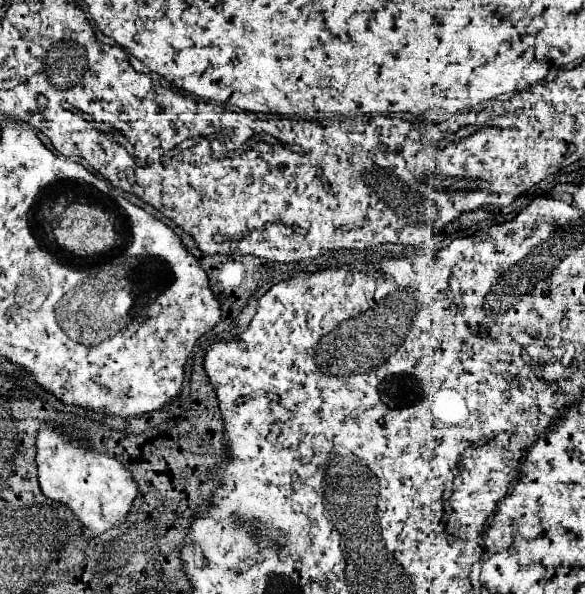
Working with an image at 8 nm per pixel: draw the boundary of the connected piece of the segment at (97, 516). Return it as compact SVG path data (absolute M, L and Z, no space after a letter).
M53 425L39 429L37 467L43 495L73 511L75 519L83 525L83 537L99 537L107 529L121 525L137 497L137 485L123 463L105 453L87 451L87 447L81 447L81 441L71 441L67 431L55 429Z

